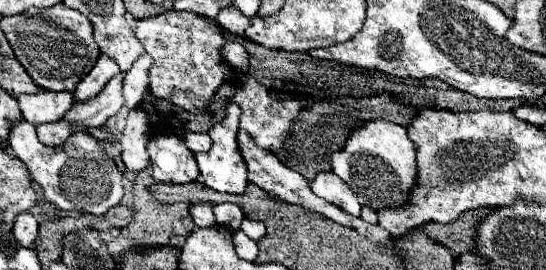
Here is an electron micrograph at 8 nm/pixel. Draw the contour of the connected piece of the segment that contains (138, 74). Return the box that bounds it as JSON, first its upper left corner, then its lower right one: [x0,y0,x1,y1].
[123,53,151,109]

